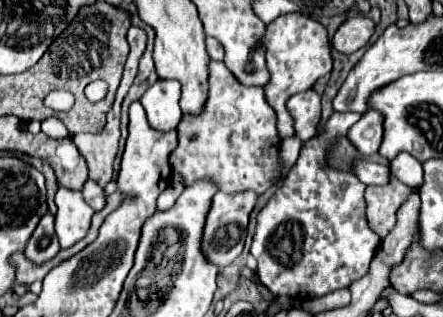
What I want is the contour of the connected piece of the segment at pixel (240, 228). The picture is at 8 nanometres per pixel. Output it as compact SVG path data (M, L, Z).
M216 193L214 195L212 205L210 205L210 211L206 215L206 223L204 223L202 253L218 269L230 265L240 255L240 251L244 247L244 237L246 237L248 215L254 209L254 203L256 203L256 195L254 193L238 193L238 195Z

